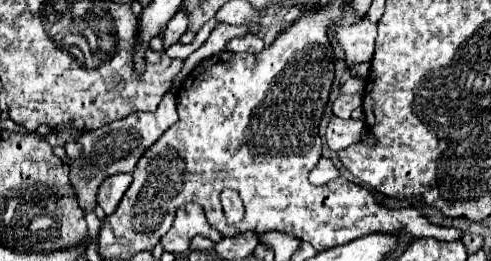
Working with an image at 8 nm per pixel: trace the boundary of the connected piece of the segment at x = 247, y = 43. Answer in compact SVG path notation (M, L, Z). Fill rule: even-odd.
M249 34L249 36L243 36L243 38L233 38L233 40L229 40L229 44L227 44L227 50L229 50L229 52L259 54L259 52L263 52L263 48L265 48L263 40L261 40L259 36L255 36L255 34Z

